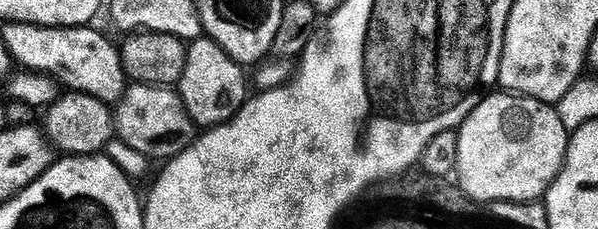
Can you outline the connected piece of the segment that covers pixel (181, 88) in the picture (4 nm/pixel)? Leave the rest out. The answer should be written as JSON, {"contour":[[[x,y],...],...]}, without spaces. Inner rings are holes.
{"contour":[[[203,35],[196,41],[189,42],[186,50],[186,62],[182,78],[178,81],[176,89],[182,102],[186,105],[195,125],[198,127],[213,127],[224,125],[237,115],[238,110],[246,104],[246,77],[243,66],[239,65],[222,50],[221,47]],[[206,125],[206,126],[203,126]]]}

